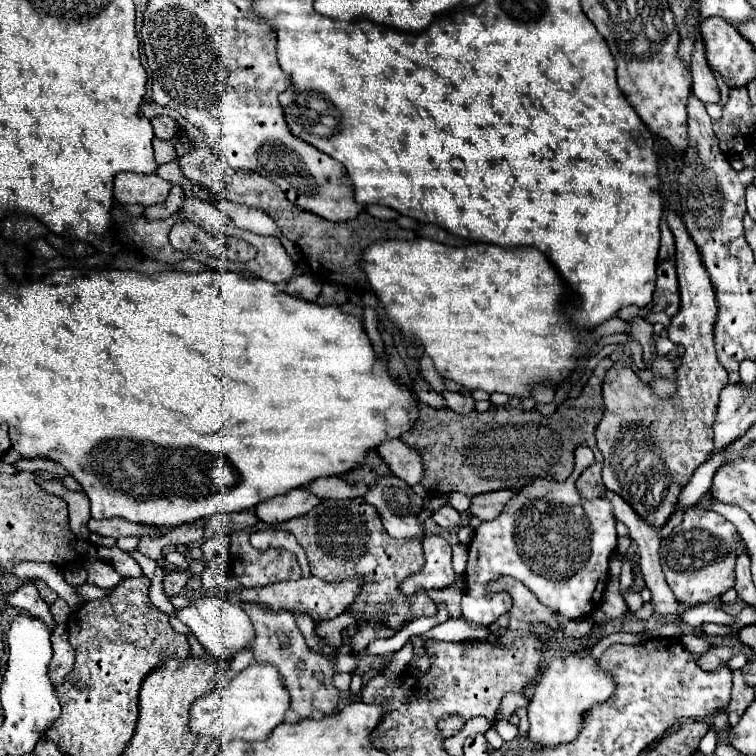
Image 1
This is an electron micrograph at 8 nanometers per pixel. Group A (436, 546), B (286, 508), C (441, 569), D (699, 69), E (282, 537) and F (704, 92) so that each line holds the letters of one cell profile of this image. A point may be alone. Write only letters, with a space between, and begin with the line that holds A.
A C
B
D F
E

